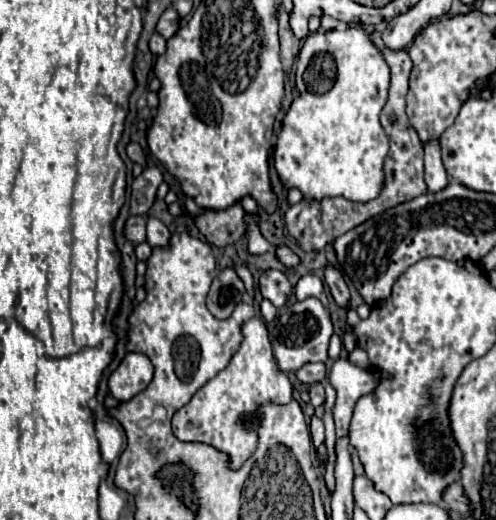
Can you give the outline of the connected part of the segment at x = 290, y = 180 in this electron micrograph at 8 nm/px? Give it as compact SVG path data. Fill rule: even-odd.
M348 27L348 29L332 29L332 31L316 31L310 33L300 49L298 55L298 63L296 63L296 89L298 89L298 97L294 97L288 113L282 119L282 129L278 133L276 139L276 151L274 151L274 167L276 173L282 181L284 187L298 187L304 195L304 199L308 201L320 201L324 197L346 197L350 201L370 201L376 199L380 193L380 185L384 185L384 157L388 155L388 137L380 125L380 111L386 103L388 97L388 83L390 83L390 69L384 61L384 57L380 57L380 51L376 49L376 45L372 45L368 33L364 29L356 29L356 27ZM298 67L306 67L304 73L298 75Z

